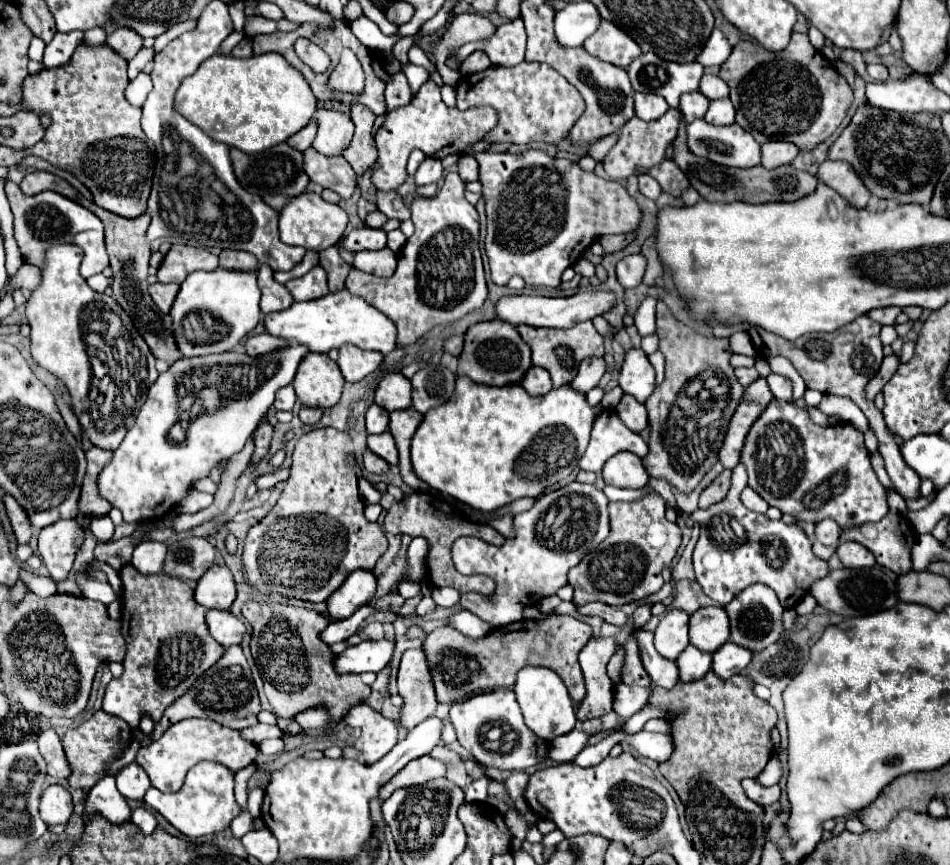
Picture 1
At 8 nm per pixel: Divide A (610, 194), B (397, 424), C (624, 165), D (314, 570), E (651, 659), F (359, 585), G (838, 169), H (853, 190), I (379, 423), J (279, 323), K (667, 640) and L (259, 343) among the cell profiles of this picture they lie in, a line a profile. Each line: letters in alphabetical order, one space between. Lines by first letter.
A
B
C
D
E
F
G H
I
J
K
L

